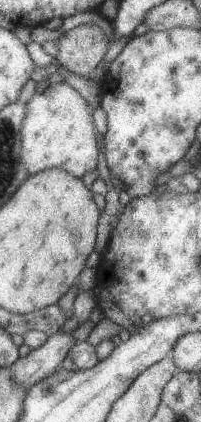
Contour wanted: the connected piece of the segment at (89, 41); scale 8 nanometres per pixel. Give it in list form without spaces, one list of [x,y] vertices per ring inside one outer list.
[[[93,23],[67,30],[55,41],[58,43],[56,64],[73,78],[89,76],[103,59],[109,44],[103,31]]]

